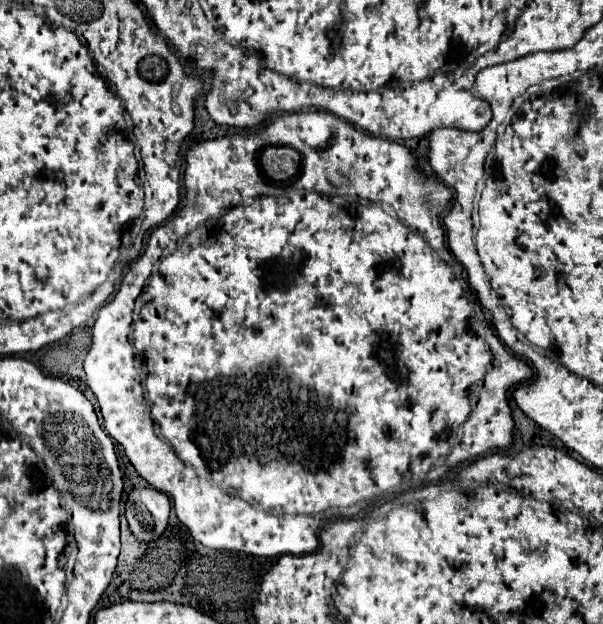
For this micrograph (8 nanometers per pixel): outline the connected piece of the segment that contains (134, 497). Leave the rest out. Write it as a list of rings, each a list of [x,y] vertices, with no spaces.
[[[138,488],[128,496],[124,514],[134,538],[152,542],[158,540],[168,526],[170,500],[154,488]]]

